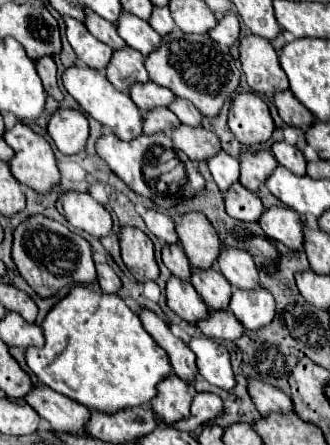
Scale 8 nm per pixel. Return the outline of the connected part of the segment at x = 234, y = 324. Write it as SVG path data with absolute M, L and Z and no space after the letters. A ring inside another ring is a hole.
M209 309L209 315L199 319L197 327L203 331L203 335L217 341L235 341L239 335L243 335L243 325L239 325L237 317L227 309Z

